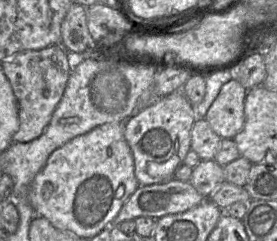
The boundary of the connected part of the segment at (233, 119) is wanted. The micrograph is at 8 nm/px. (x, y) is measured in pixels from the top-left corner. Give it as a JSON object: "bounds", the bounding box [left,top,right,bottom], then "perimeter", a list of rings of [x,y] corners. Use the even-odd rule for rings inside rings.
{"bounds":[205,80,248,138],"perimeter":[[[236,80],[225,83],[205,115],[205,119],[221,138],[233,138],[244,126],[244,103],[248,90]]]}

